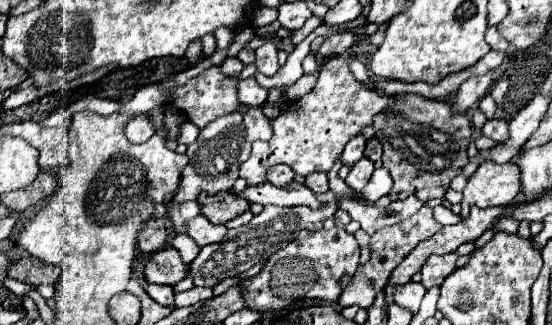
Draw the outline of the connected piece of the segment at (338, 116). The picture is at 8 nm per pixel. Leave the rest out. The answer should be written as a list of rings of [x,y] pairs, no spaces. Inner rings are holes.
[[[347,49],[345,53],[333,57],[327,65],[321,67],[313,91],[295,101],[289,101],[287,107],[281,109],[279,117],[271,119],[273,137],[269,141],[255,143],[251,157],[241,165],[239,171],[239,175],[249,185],[265,183],[267,171],[279,163],[289,165],[297,175],[303,177],[315,171],[327,173],[341,157],[347,141],[355,135],[361,135],[365,127],[373,125],[373,117],[377,113],[395,105],[393,95],[379,95],[377,91],[363,87],[355,79],[349,67],[351,59],[357,59],[357,53],[353,49]]]

